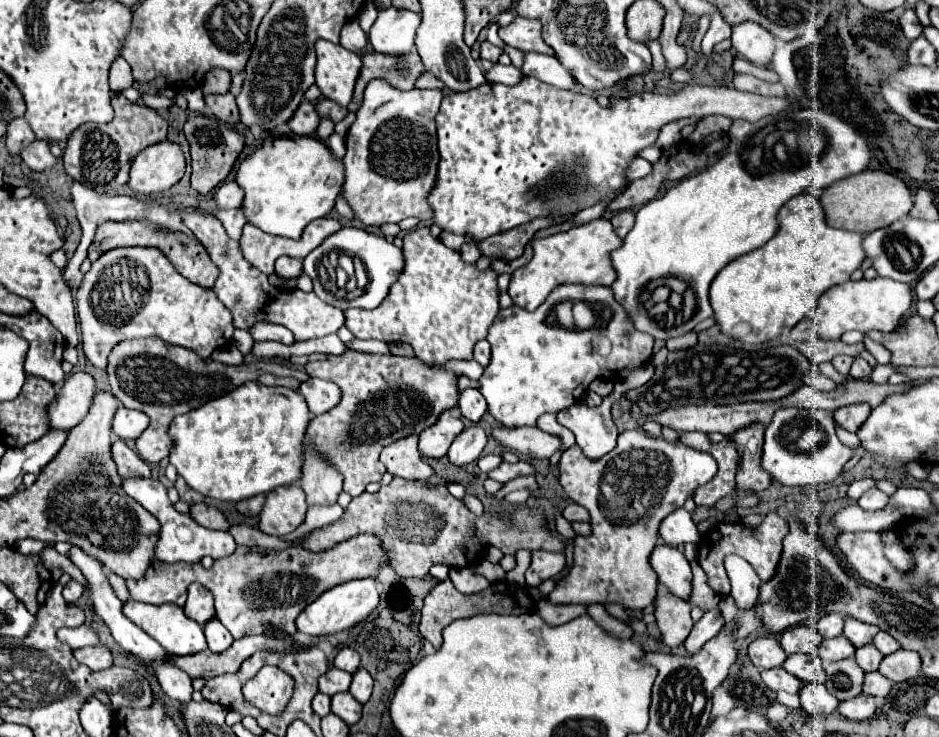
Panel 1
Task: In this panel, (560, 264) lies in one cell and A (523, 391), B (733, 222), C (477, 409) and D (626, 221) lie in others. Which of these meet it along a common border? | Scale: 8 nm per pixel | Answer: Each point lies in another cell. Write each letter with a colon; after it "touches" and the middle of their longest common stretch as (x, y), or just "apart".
A: touches (558, 286)
B: touches (612, 263)
C: apart
D: touches (613, 229)

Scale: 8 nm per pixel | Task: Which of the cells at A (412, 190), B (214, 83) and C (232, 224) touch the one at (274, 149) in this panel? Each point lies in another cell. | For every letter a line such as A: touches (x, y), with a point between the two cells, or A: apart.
A: touches (344, 175)
B: apart
C: touches (234, 208)

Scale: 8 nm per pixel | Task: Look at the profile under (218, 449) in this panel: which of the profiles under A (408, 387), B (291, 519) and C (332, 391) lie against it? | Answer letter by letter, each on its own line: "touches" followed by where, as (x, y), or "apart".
A: touches (306, 430)
B: touches (278, 486)
C: touches (305, 401)

